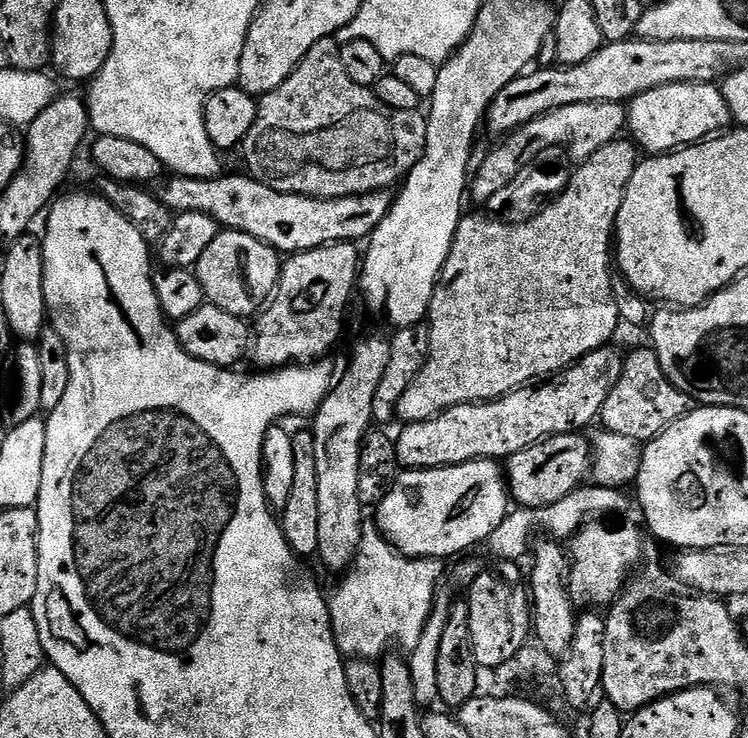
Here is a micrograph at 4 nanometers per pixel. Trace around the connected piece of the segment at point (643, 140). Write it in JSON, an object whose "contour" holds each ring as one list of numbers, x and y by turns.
{"contour":[[716,84,658,86,635,96,627,109,627,131,631,139,643,151,645,148,645,153,648,154,675,152,689,144,698,144,723,133,732,120,726,98]]}

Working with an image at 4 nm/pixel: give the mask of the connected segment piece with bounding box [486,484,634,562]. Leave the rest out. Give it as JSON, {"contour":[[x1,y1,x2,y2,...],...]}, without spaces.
{"contour":[[583,484,575,488,559,502,542,508,516,508,509,511,508,516,503,520,486,542,486,549,500,562,518,562,529,555,532,541,542,530,551,539,568,540,578,533,584,524,593,518,606,518,608,514,622,516,634,508,633,499,623,489,610,487,598,487,593,484]]}

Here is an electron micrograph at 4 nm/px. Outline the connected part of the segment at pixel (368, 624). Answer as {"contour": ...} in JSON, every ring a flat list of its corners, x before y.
{"contour":[[365,527,356,561,348,569,340,589,327,597,332,637,345,658,379,661,397,644,405,650,418,646,423,627,438,600,436,587,445,565,438,560,404,556,375,527]]}

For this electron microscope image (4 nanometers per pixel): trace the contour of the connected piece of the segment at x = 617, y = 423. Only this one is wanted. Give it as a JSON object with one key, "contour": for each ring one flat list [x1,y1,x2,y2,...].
{"contour":[[644,346,637,352,627,353,622,378,610,390,598,420,607,431,634,438,638,442,647,442,682,419,693,407,692,397,673,386,670,378,666,378,656,353,651,347]]}

